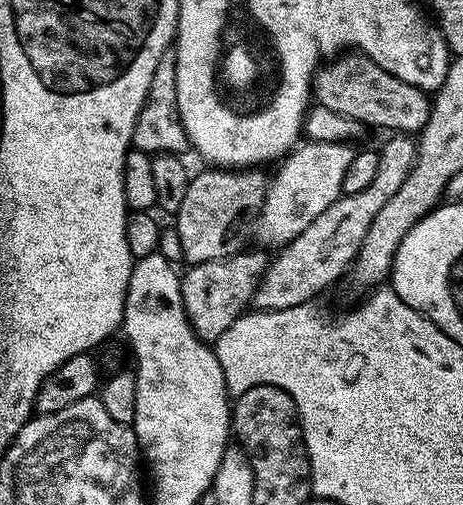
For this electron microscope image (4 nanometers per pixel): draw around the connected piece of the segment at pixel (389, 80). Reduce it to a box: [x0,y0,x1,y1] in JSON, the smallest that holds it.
[311,50,430,134]

